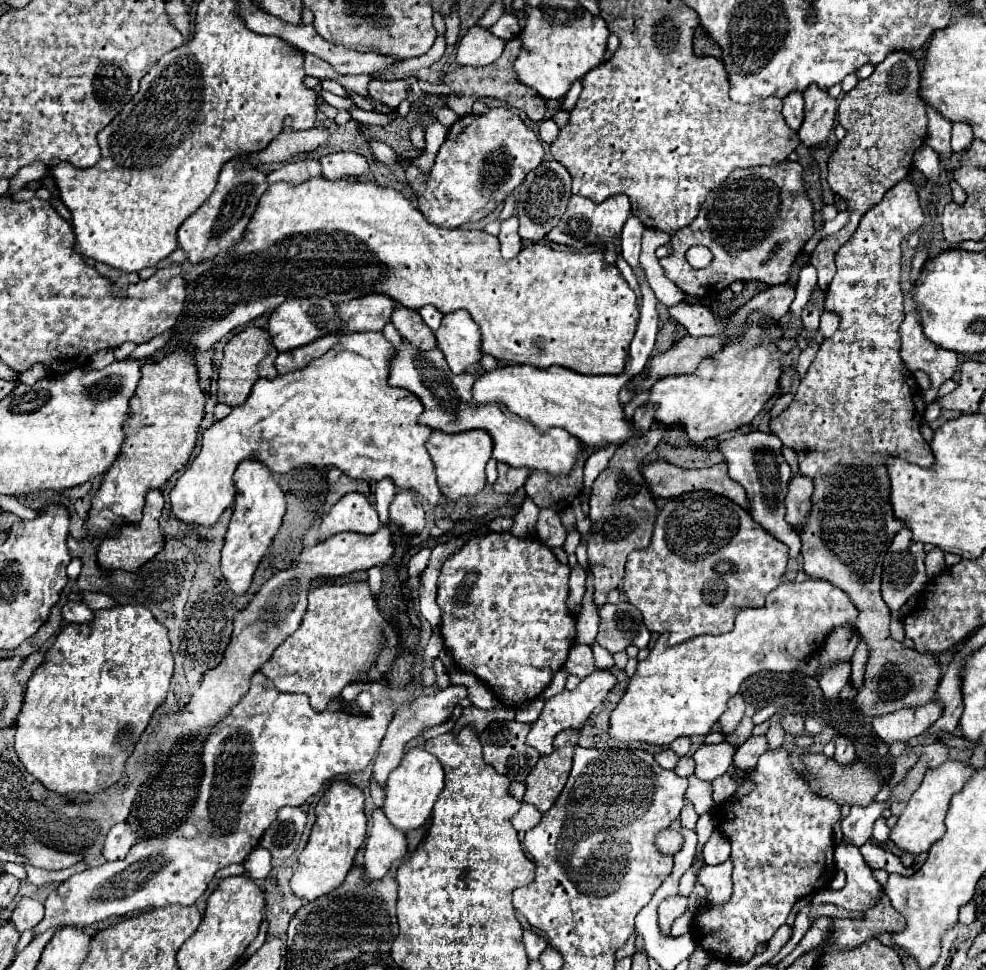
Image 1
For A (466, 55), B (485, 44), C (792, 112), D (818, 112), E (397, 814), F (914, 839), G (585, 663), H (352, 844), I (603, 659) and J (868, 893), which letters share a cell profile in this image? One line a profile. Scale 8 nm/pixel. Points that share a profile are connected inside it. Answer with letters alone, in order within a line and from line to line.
A B
C
D
E
F
G
H
I
J

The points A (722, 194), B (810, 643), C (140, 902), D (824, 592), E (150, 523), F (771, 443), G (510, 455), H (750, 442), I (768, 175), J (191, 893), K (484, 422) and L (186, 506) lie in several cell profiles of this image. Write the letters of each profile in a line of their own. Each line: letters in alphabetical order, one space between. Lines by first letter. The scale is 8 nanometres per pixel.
A I
B D
C J
E
F H
G K
L

